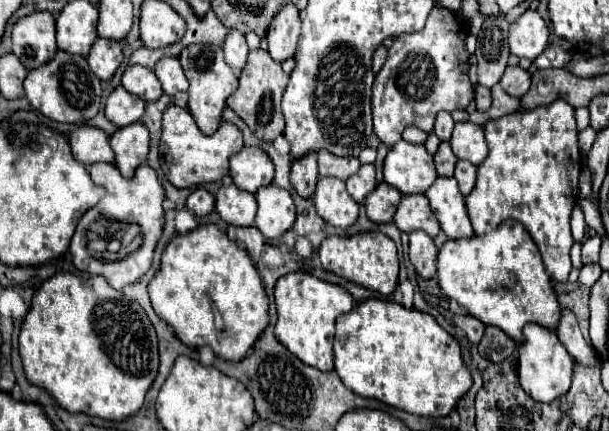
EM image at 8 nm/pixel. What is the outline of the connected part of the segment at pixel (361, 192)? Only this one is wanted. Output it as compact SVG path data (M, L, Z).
M364 164L354 176L350 176L346 180L346 188L348 188L348 194L358 202L358 204L364 204L364 198L368 196L368 192L372 192L376 188L376 172L374 172L374 166L372 164Z

